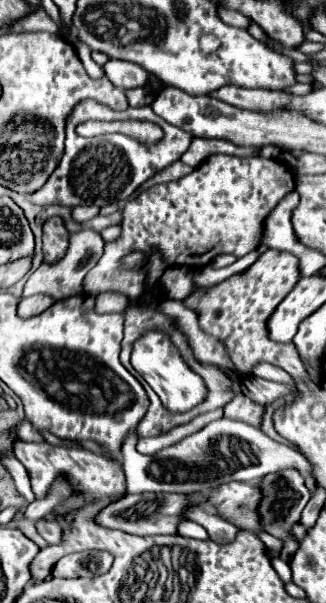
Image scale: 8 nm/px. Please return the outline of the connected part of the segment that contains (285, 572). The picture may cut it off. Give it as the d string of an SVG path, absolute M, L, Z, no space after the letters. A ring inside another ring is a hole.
M274 558L274 560L272 560L272 566L274 566L276 574L278 574L284 582L292 582L292 576L290 576L290 566L288 566L284 560Z

